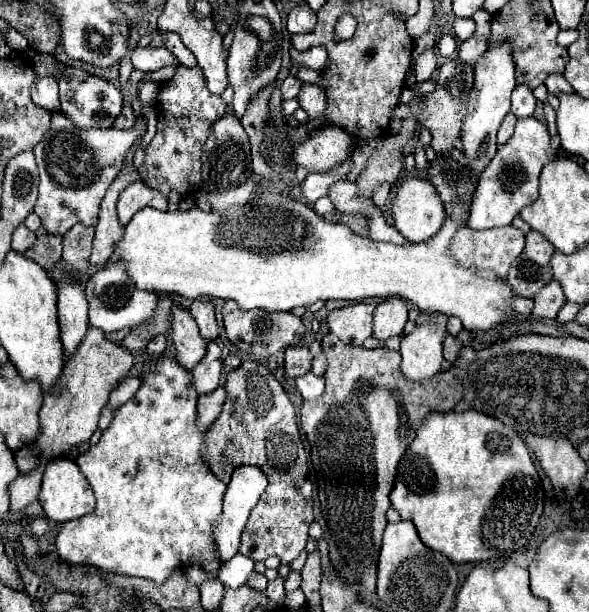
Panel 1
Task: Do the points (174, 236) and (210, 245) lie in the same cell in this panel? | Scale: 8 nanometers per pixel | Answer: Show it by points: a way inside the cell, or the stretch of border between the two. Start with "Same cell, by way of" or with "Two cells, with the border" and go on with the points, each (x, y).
Same cell, by way of (192, 243)

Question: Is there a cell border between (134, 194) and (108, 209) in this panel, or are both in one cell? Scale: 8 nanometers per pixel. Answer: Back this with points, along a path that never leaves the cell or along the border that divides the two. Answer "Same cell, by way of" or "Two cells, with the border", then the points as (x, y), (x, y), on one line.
Two cells, with the border (123, 227), (122, 223), (119, 221), (117, 213), (117, 203), (120, 194), (130, 184), (133, 184), (134, 182), (136, 182), (136, 180), (140, 179)

